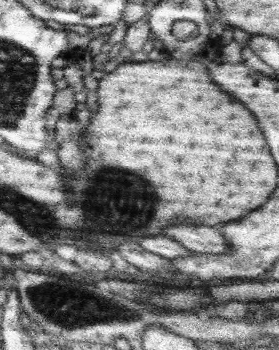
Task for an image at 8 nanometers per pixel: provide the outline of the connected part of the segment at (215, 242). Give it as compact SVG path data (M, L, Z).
M170 224L162 230L162 236L178 242L190 252L196 254L224 254L226 242L224 238L210 226L182 226L182 224Z

